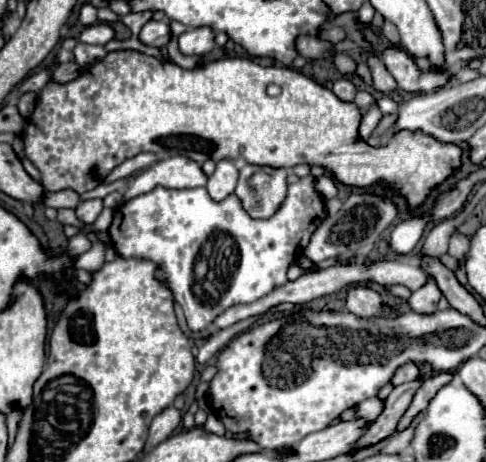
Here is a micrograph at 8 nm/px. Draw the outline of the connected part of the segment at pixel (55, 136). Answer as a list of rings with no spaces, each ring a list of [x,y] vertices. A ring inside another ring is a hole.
[[[111,51],[107,53],[105,59],[97,61],[95,65],[91,65],[89,69],[85,69],[75,81],[71,83],[65,83],[65,85],[59,85],[59,83],[49,83],[47,87],[43,87],[43,91],[39,93],[39,97],[51,97],[51,113],[47,113],[47,107],[43,107],[43,117],[39,117],[37,113],[33,113],[29,119],[27,119],[27,125],[23,129],[23,139],[25,139],[25,155],[27,159],[39,169],[41,173],[41,183],[47,191],[61,191],[61,189],[73,189],[77,191],[79,195],[85,193],[85,191],[91,191],[95,189],[103,177],[107,177],[107,173],[117,167],[119,163],[123,163],[125,159],[129,157],[135,157],[137,153],[143,153],[143,151],[151,151],[159,157],[169,157],[169,155],[185,155],[185,157],[191,157],[193,161],[197,163],[205,163],[207,159],[211,161],[221,161],[221,159],[245,159],[247,163],[251,165],[267,165],[267,167],[295,167],[295,165],[319,165],[323,169],[327,169],[335,181],[347,185],[347,187],[359,187],[359,189],[367,189],[371,185],[381,185],[383,189],[391,189],[395,191],[397,195],[401,195],[407,203],[407,209],[413,211],[417,209],[419,205],[423,205],[429,197],[429,193],[441,185],[445,179],[449,179],[453,175],[455,169],[461,167],[461,147],[457,147],[455,143],[443,143],[423,131],[397,131],[395,135],[389,137],[389,141],[381,147],[371,147],[367,141],[361,139],[359,135],[359,125],[361,125],[361,117],[363,113],[359,111],[359,107],[355,103],[347,103],[347,101],[341,101],[331,89],[319,85],[317,81],[313,81],[311,77],[299,73],[299,71],[293,71],[289,67],[263,67],[251,59],[245,59],[245,57],[235,57],[235,59],[219,59],[219,61],[211,61],[211,63],[205,63],[205,65],[199,65],[197,69],[181,69],[177,67],[173,61],[159,61],[157,57],[151,57],[151,55],[145,55],[145,53],[139,53],[139,51]]]

